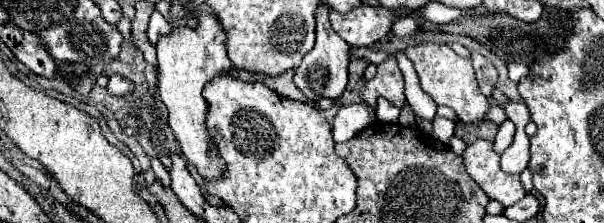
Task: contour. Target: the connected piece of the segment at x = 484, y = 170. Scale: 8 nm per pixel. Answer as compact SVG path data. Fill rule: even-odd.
M476 141L468 145L464 157L464 167L468 175L478 183L478 187L502 205L512 205L524 197L518 175L508 175L500 169L500 157L492 151L490 141Z

